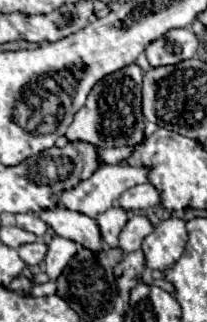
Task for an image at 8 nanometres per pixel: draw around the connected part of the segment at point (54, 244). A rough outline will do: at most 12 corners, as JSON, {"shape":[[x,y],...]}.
{"shape":[[53,236],[45,272],[57,280],[75,256],[75,242]]}

